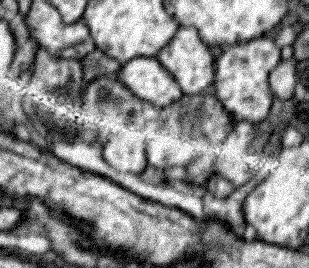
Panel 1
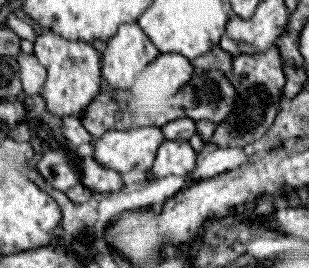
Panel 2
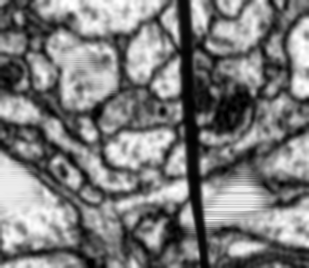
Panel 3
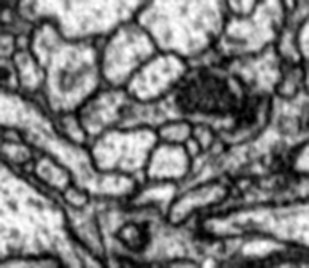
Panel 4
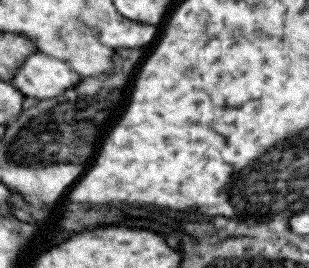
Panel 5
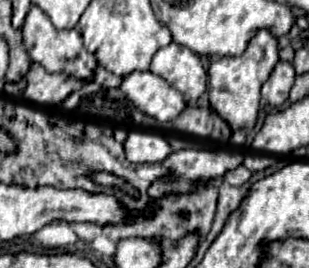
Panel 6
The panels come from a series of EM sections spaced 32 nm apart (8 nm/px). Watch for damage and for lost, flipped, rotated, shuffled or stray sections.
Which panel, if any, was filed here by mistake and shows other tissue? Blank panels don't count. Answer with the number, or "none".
5

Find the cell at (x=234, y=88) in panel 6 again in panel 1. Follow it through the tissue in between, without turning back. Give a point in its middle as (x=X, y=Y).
(x=241, y=73)

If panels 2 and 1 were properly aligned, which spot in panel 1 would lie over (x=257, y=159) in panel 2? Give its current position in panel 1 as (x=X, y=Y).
(x=44, y=155)

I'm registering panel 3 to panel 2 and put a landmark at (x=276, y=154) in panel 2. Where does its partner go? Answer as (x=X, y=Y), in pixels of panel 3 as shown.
(x=255, y=156)

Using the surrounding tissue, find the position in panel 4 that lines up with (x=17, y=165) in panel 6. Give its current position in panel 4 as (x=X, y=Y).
(x=293, y=181)

